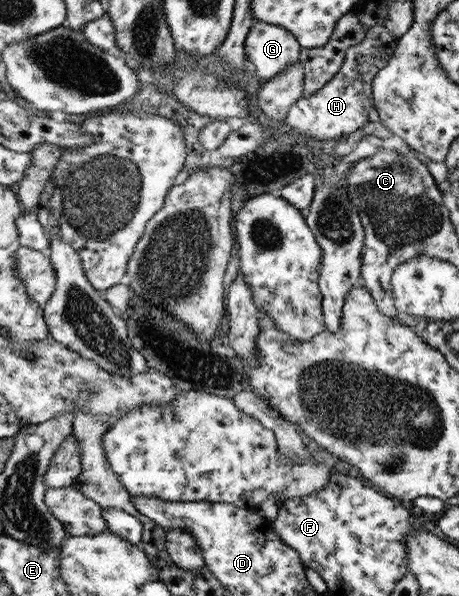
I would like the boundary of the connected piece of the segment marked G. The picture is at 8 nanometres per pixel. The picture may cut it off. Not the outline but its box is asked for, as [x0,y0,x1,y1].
[244,21,301,85]

